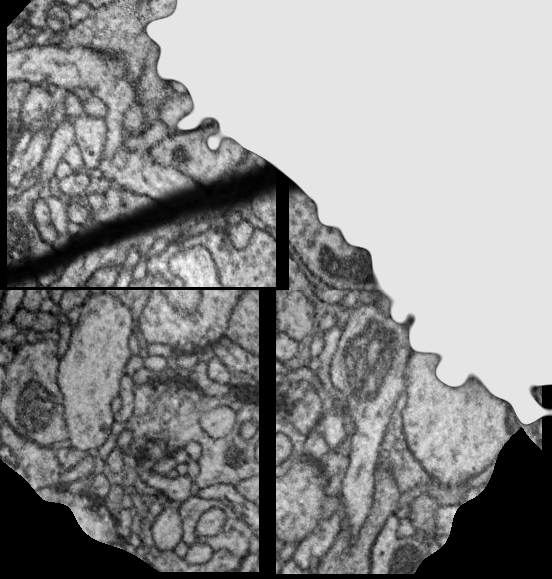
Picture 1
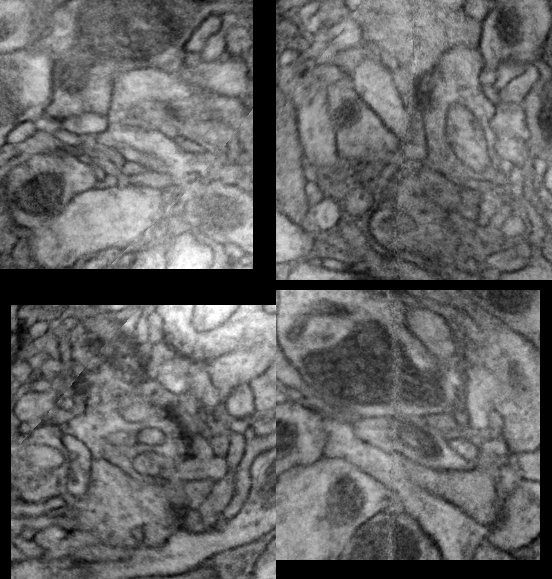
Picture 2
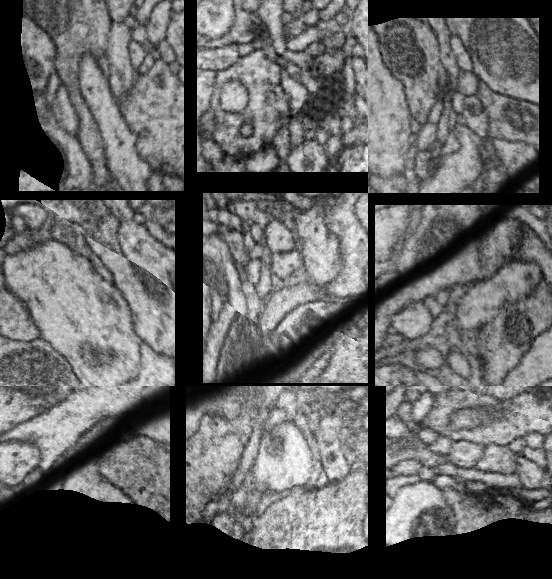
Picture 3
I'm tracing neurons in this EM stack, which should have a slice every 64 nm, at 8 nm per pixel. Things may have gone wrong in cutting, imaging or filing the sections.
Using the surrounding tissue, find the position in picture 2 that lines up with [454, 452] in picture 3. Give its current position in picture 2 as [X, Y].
[508, 153]

